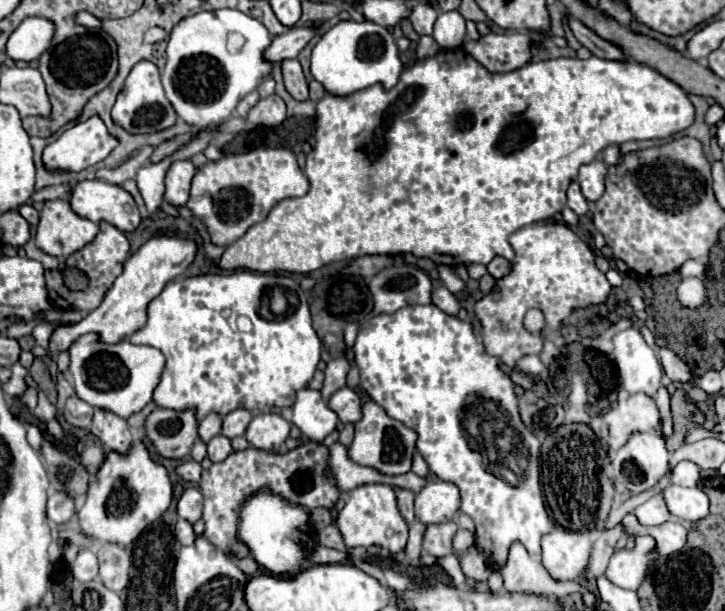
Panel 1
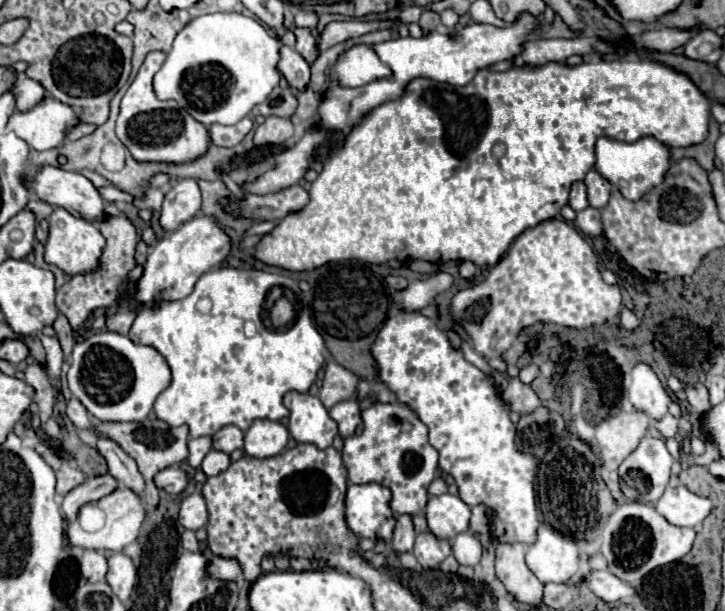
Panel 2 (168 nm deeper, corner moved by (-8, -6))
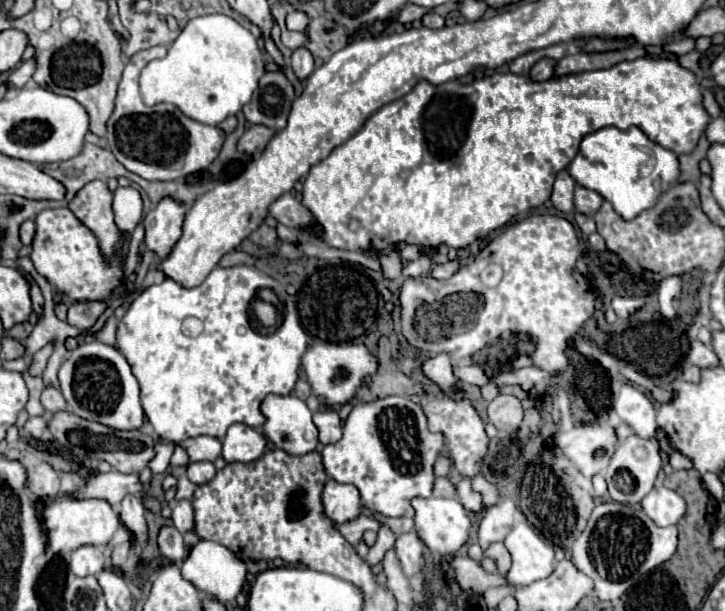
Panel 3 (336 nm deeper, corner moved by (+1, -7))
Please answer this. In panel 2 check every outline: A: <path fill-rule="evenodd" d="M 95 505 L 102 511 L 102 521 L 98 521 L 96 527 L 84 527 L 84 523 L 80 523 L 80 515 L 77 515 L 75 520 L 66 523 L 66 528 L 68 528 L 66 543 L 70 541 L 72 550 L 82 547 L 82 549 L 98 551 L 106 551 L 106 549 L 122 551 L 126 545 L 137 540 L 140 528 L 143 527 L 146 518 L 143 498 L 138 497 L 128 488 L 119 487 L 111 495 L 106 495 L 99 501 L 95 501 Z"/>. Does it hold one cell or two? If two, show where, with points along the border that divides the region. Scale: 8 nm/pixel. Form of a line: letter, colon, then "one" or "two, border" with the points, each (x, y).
A: one

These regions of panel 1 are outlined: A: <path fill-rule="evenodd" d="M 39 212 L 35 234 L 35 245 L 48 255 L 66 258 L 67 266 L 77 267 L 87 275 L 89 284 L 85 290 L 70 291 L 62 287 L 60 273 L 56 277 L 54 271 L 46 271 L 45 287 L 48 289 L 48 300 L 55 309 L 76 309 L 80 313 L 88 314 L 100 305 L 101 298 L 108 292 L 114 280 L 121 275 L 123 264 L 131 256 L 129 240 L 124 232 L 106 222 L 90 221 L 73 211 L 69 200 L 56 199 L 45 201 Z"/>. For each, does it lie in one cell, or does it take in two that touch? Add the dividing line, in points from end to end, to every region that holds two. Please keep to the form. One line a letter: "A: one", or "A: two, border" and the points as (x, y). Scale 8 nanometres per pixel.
A: two, border (99, 222), (98, 231), (93, 238), (66, 259)

